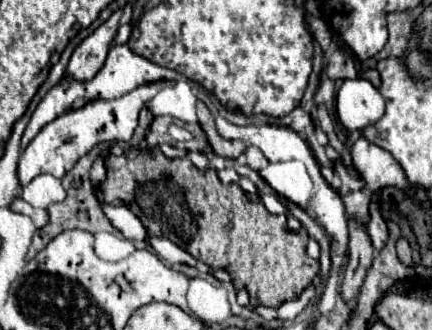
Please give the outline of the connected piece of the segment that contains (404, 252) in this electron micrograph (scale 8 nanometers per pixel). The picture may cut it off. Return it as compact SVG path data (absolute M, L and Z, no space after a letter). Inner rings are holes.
M399 239L399 241L397 241L397 253L399 253L399 259L401 259L403 265L407 265L407 267L415 267L415 263L413 263L413 259L411 259L409 243L407 243L405 239Z

